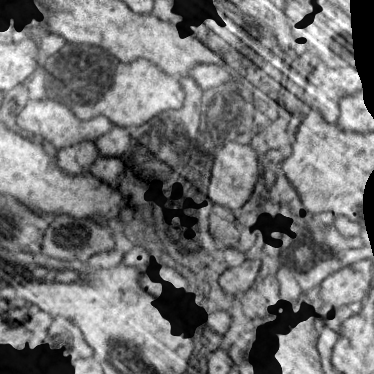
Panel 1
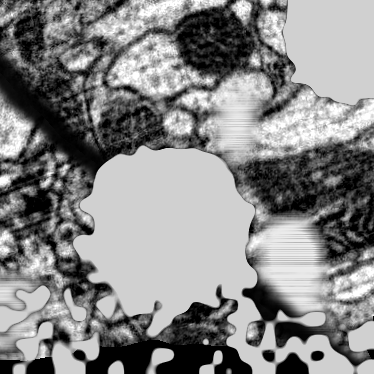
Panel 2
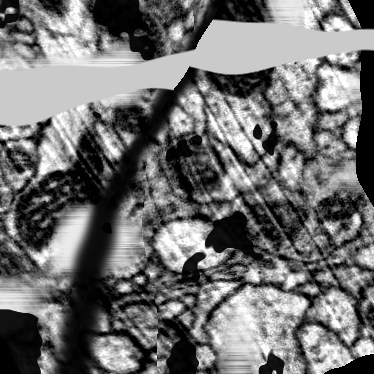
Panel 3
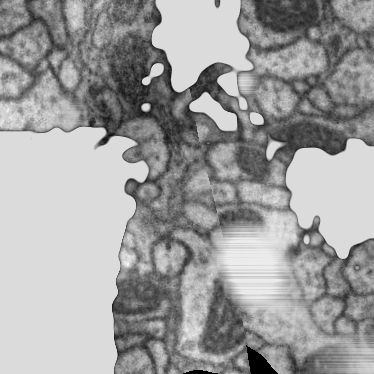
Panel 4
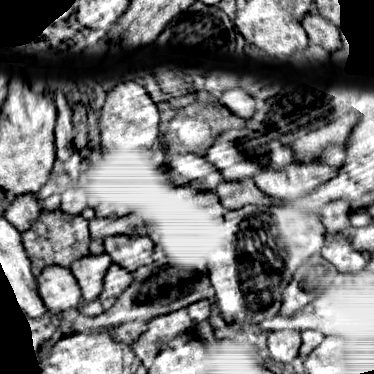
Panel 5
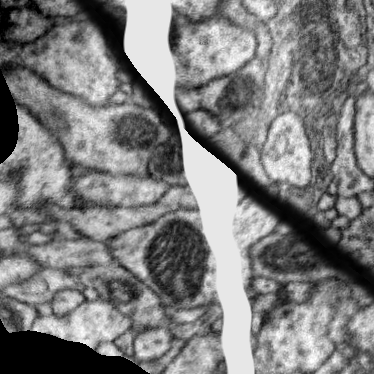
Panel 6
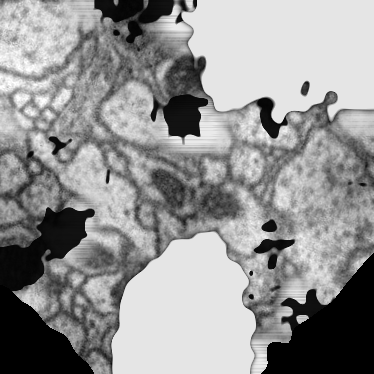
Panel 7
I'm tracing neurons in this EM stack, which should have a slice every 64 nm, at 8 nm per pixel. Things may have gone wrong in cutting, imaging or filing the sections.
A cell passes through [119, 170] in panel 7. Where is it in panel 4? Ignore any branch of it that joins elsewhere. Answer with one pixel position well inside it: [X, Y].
[148, 191]

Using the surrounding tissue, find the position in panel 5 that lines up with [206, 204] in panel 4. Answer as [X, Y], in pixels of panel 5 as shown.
[204, 159]

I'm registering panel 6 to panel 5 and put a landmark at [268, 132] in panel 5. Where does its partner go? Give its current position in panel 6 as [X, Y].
[153, 143]

